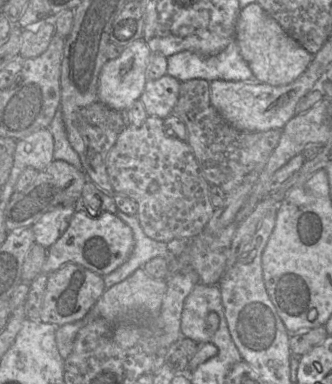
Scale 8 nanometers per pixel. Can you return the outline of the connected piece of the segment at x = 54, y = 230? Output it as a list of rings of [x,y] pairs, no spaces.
[[[78,204],[61,205],[44,214],[31,228],[35,244],[49,248],[66,231]]]

